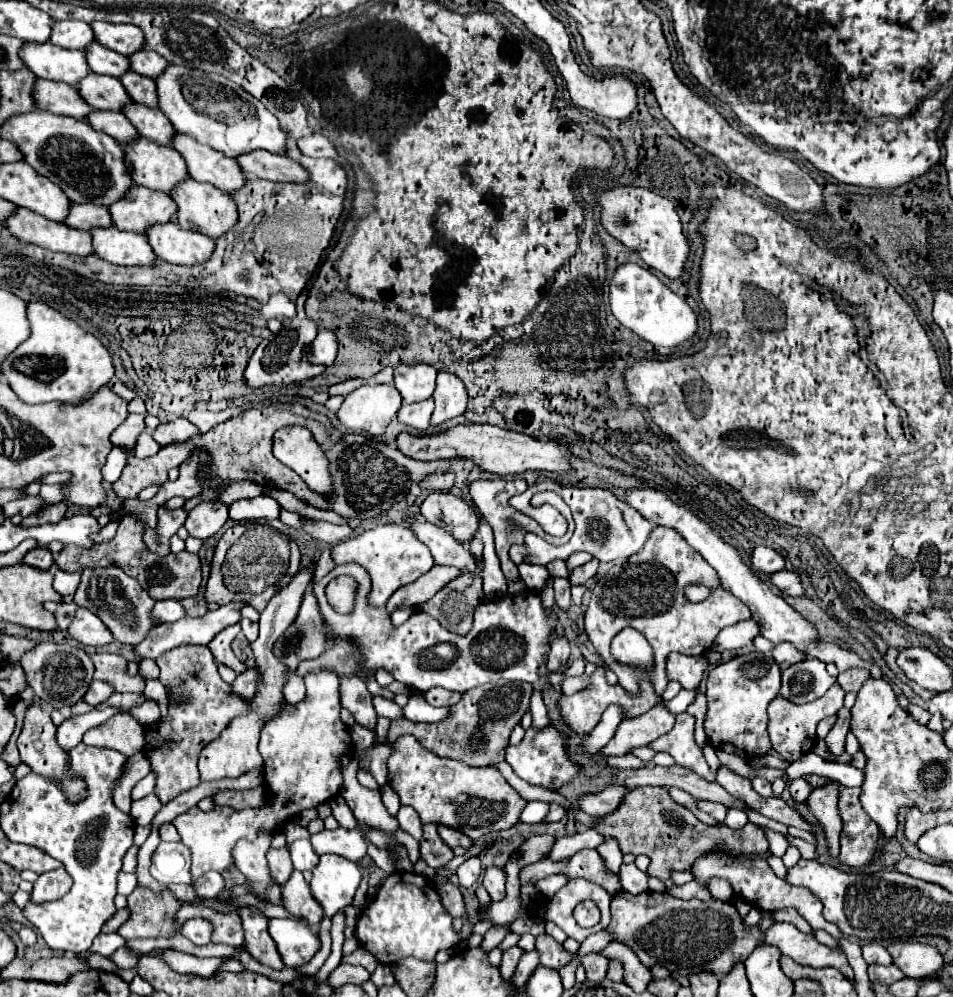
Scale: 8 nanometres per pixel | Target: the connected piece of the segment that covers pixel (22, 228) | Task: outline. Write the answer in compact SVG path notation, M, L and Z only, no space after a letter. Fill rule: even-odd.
M16 208L4 226L8 226L8 230L20 240L38 244L52 252L64 252L82 258L94 252L90 232L74 230L66 224L46 220L44 216L38 216L26 208Z

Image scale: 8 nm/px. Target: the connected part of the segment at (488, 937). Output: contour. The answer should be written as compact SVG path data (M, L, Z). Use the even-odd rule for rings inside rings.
M504 924L501 926L494 926L484 934L484 940L480 944L480 948L488 954L492 948L496 948L502 940L504 940L506 934L510 932L510 924Z

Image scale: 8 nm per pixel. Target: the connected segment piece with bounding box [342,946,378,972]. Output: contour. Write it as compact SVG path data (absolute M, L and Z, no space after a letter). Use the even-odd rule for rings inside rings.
M358 946L352 954L348 954L348 956L344 956L342 958L342 962L346 962L346 964L358 964L358 966L364 966L368 972L372 972L376 966L378 966L378 960L368 952L368 950L364 950L362 946Z

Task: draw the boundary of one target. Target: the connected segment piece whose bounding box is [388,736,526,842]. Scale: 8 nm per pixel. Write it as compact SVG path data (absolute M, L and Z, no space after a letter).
M402 736L392 746L394 746L394 754L388 760L388 782L400 796L400 804L412 806L418 812L422 824L428 822L444 824L448 828L466 834L472 842L478 842L486 834L508 830L520 822L520 814L526 806L526 800L502 778L502 774L494 766L472 768L462 762L454 762L450 758L440 758L430 750L422 748L414 736Z

